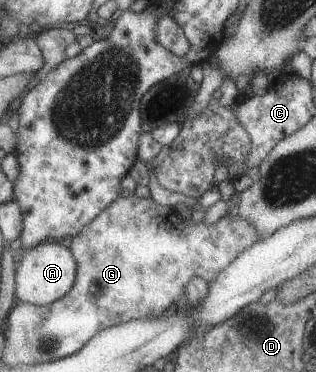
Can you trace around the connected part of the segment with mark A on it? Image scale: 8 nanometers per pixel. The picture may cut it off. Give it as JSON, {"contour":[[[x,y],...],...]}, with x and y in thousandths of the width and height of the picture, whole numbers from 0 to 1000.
{"contour":[[[190,648],[149,651],[95,669],[54,718],[57,812],[149,820],[193,804],[222,785],[244,742],[244,707],[222,669],[199,664]]]}

